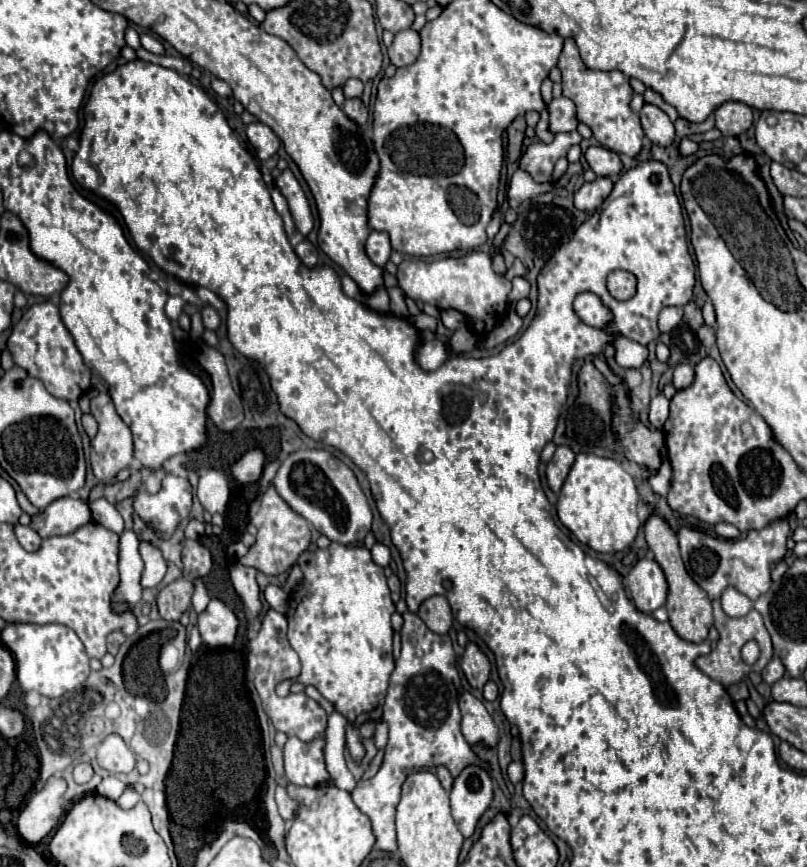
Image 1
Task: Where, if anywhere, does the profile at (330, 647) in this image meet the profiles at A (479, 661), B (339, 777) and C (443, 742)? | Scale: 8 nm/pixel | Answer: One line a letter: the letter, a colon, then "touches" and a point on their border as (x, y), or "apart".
A: apart
B: touches (341, 715)
C: touches (386, 689)

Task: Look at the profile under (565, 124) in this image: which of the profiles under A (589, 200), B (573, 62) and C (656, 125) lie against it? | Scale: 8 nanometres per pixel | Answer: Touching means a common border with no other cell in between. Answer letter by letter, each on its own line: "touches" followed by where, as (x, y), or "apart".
A: apart
B: touches (574, 105)
C: apart

